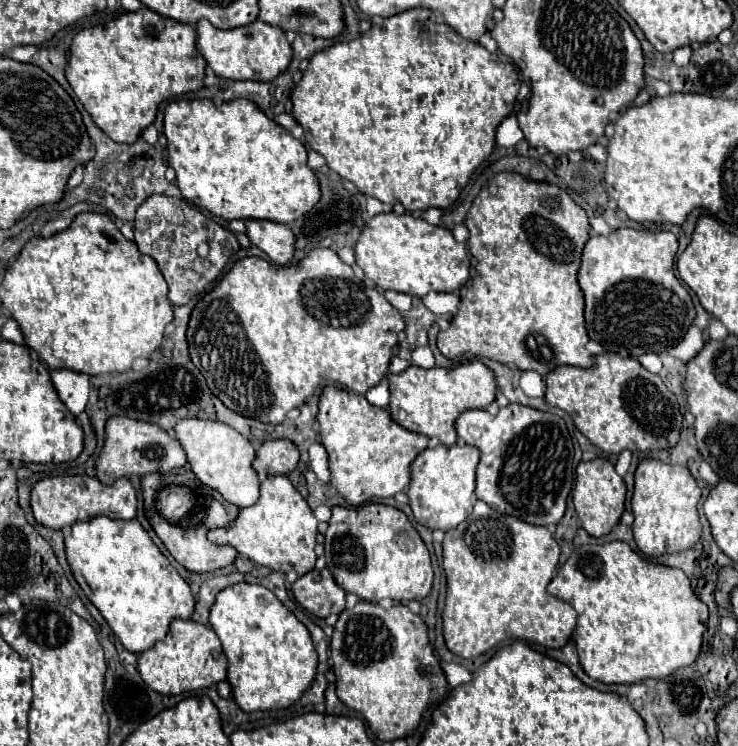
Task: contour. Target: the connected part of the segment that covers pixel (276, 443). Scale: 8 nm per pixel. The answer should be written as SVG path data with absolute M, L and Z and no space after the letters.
M288 439L264 441L258 447L256 457L252 461L252 467L258 473L258 477L268 477L276 473L288 475L290 471L296 469L296 465L298 465L298 449Z

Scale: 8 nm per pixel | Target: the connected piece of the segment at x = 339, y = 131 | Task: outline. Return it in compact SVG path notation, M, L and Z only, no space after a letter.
M418 7L418 9L412 9L412 11L408 9L404 13L386 17L382 21L382 27L380 25L372 27L372 29L368 29L366 33L362 33L360 37L356 37L352 41L334 43L328 49L316 51L310 57L308 67L302 73L300 83L290 91L290 101L292 101L292 117L304 129L304 135L306 135L306 141L308 141L310 149L318 151L326 159L326 163L332 171L336 171L342 179L354 183L358 187L358 191L368 195L368 197L376 197L378 201L388 203L388 205L398 205L400 203L406 211L422 211L422 209L428 209L428 207L446 209L458 199L458 195L466 187L472 171L484 159L488 159L488 155L492 153L492 149L494 149L494 131L502 123L502 119L512 113L518 89L520 89L520 79L518 79L518 71L514 69L512 63L500 61L500 57L496 53L488 53L482 45L458 37L446 25L432 23L430 21L430 11Z

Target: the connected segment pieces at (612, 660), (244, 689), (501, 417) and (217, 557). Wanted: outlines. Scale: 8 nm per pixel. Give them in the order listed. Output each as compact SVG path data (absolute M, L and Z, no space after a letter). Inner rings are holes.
M610 541L604 545L588 543L576 547L550 581L548 593L574 607L578 615L576 651L580 665L588 677L602 683L640 683L646 677L662 679L678 667L694 663L700 653L708 607L692 593L690 579L676 567L666 567L644 559L624 541Z
M236 583L220 591L210 609L210 627L222 641L222 649L228 659L228 683L232 687L232 697L242 711L250 713L266 709L286 709L294 701L298 701L300 695L312 685L318 655L308 629L266 587Z
M510 403L498 413L488 411L464 411L456 419L456 433L464 443L480 451L480 463L476 467L476 497L486 501L492 509L518 517L530 525L556 525L566 511L566 497L574 483L574 447L562 417L544 413L520 403Z
M174 469L170 473L150 473L142 477L142 495L144 495L144 509L146 517L158 535L158 539L166 545L170 555L188 571L194 573L210 573L230 565L238 551L228 545L214 545L208 541L208 529L218 529L238 515L238 507L224 503L214 495L212 489L204 487L190 469Z

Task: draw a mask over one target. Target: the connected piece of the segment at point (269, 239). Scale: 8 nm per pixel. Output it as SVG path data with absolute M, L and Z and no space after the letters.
M248 219L244 223L246 235L254 247L262 249L278 265L290 263L294 255L294 233L286 225L266 219Z

